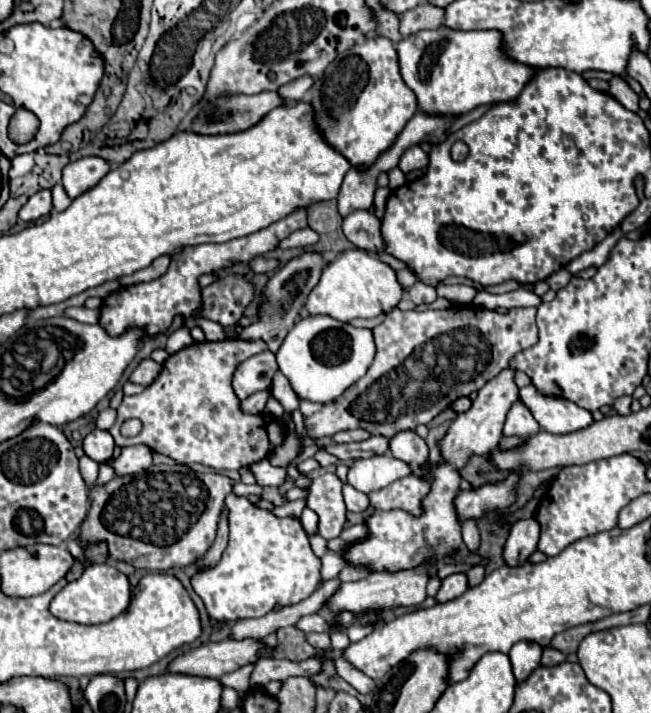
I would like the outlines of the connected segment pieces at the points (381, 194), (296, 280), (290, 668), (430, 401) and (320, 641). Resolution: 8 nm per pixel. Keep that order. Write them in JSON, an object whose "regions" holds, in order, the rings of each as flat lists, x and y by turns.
{"regions":[[[377,188,375,192,375,216,379,220,383,220,383,212,385,212,385,202,387,202,387,196,389,196,389,188]],[[303,252,303,254,295,256,295,258,291,258,289,262,285,262,281,268,277,268,277,272,269,278,269,282,263,288,265,300,257,308,259,320,249,324,247,328,243,328,239,338,241,340,259,338,269,346,269,350,275,352,277,346,279,346,279,338,271,338,271,336,277,336,277,332,273,332,273,328,285,328,285,332,291,330,291,326,295,324,295,320,299,318,299,314,301,314,301,310,303,310,303,306,307,302,307,296,311,294,313,286,317,286,325,266,329,266,329,262,323,258,323,254,319,254,319,252]],[[261,658,251,672,251,688,263,690,271,680,287,680,289,676,311,676,319,672,319,668,321,664,315,658,309,658,303,662]],[[395,308,385,316,385,320,373,328,373,338,377,346,377,354,367,374,359,378,341,398,321,404,321,402,305,402,299,398,299,406,305,418,307,432,315,438,333,436,341,430,363,428,373,436,393,438,401,430,411,430,419,424,429,424,439,412,449,408,453,400,461,396,469,396,471,392,479,392,493,376,497,376,503,368,509,366,515,354,533,346,537,342,537,326,535,326,537,308,511,308,505,314,485,310,485,308,449,308,449,310,399,310]],[[309,634,309,644,315,648,315,650,329,650,331,648,331,640,329,640,329,634]]]}

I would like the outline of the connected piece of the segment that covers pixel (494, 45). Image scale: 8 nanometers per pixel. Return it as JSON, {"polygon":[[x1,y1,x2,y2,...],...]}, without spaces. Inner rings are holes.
{"polygon":[[439,26,437,30,421,30,417,34,411,34,409,38,403,38,397,44,397,54,399,54,399,66,405,84,415,92,419,110,427,114,459,116,459,114,467,114,469,110,481,104,513,100,529,84,529,78,537,74,537,68,525,66,509,58,509,54,505,52,505,40,501,30,453,30,449,26]]}

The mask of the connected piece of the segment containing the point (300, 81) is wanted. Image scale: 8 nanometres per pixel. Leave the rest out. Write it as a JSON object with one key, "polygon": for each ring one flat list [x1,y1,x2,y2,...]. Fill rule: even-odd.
{"polygon":[[305,76,305,78,297,78,297,80,289,82,287,86,281,86,277,92,279,92,279,96,285,98,285,100,301,100,311,84,313,84,313,78]]}

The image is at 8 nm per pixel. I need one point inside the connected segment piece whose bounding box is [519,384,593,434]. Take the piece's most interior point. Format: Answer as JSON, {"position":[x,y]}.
{"position":[557,415]}

